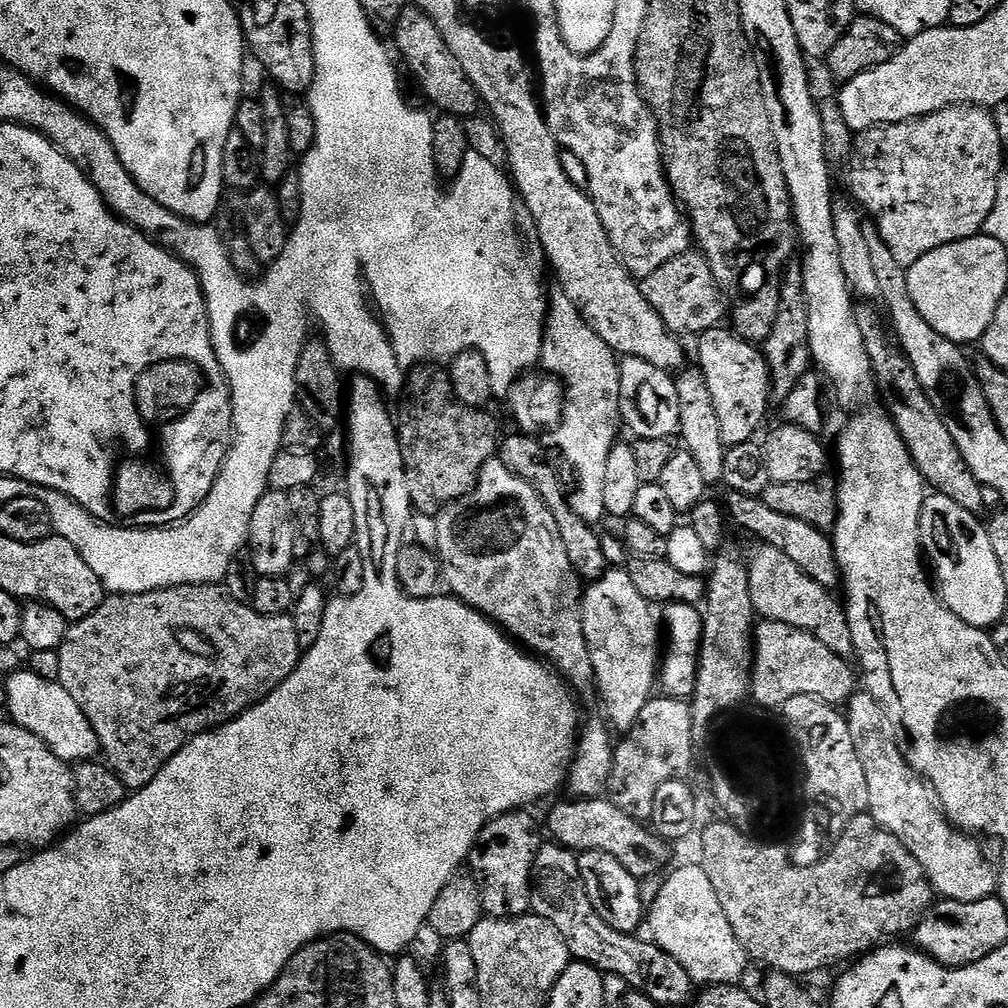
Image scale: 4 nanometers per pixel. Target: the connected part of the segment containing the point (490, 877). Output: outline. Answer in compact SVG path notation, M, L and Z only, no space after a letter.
M517 810L514 812L507 812L501 816L495 816L494 819L481 830L480 836L476 839L476 844L472 848L472 852L468 855L467 863L469 865L472 864L472 869L470 869L471 875L474 877L476 885L480 888L480 907L488 916L522 916L529 911L528 894L532 891L532 867L534 866L536 855L542 843L540 832L536 829L536 820L530 813L531 811L528 810Z

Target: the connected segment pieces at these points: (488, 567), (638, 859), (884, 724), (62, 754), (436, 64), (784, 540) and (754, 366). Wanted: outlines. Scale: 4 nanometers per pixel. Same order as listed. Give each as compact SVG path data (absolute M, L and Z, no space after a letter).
M493 458L486 462L486 466L482 466L478 482L470 494L445 504L435 513L434 520L434 551L447 591L467 608L481 612L533 656L551 665L563 676L564 683L581 697L591 692L593 695L596 675L582 626L582 581L574 566L570 566L566 546L562 546L554 518L540 495L518 474L511 472L499 458Z
M607 798L567 799L562 801L561 804L554 805L552 813L548 816L548 832L552 835L549 837L555 843L561 844L564 848L570 848L577 854L581 852L605 852L610 854L614 858L618 858L618 862L622 862L622 866L626 866L626 870L630 870L630 874L634 874L637 878L652 876L655 872L667 866L669 845L665 840L657 836L651 827L645 826L639 820L630 818L630 814L618 810L618 806L614 806L611 800Z
M866 690L857 691L846 705L850 738L858 750L858 762L866 773L867 811L891 836L902 842L905 853L917 860L937 897L958 902L978 902L998 888L998 872L988 865L979 839L959 829L944 815L931 787L908 764L890 731L884 707Z
M17 670L7 677L6 687L11 723L22 726L30 730L30 734L42 738L42 742L46 742L46 746L50 746L52 753L65 764L72 766L77 762L92 762L101 755L98 734L94 734L94 726L90 726L86 714L82 714L82 706L78 706L78 702L74 702L74 698L70 698L67 690L57 681L47 681L46 678L39 677L29 670Z
M415 6L405 7L398 18L394 29L396 48L402 59L408 63L414 79L420 83L422 91L428 95L432 104L440 107L441 113L461 118L475 116L478 112L478 97L476 87L470 82L466 70L462 70L462 62L450 54L450 46L446 46L446 38L434 26L434 22L424 12Z
M728 492L728 508L726 504L726 516L732 520L744 532L757 536L757 541L774 546L790 558L790 562L797 564L814 582L818 582L823 588L836 590L841 587L840 563L836 557L836 546L833 537L822 531L821 528L810 526L810 522L801 522L798 518L790 518L786 514L778 514L770 510L766 502L759 496L750 494L738 494Z
M728 326L700 333L695 344L696 356L700 359L698 367L706 378L706 386L710 386L710 399L718 414L725 449L753 439L760 423L768 416L768 400L773 399L771 371L763 351L753 341L737 336Z

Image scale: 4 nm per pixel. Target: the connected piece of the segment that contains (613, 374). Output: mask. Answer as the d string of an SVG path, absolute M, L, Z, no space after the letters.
M553 291L554 294L546 304L544 317L544 345L540 351L540 364L547 375L555 378L564 390L564 409L562 418L551 433L552 440L556 443L556 452L560 460L568 469L563 469L562 476L566 481L570 510L578 514L588 524L599 525L600 519L605 519L604 503L602 497L606 494L606 461L610 458L610 450L618 442L616 436L622 432L620 418L620 360L618 353L582 318L578 306L570 302L570 298L564 292Z

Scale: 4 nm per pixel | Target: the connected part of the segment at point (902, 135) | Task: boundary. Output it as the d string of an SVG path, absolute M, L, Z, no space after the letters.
M971 106L943 108L929 116L919 116L917 120L907 120L901 124L886 124L879 128L871 128L870 131L863 133L855 141L854 156L855 159L860 159L860 172L856 172L852 176L853 194L851 193L851 195L854 197L855 203L865 213L868 211L873 216L869 217L879 228L886 246L890 246L890 254L894 254L894 258L898 258L898 262L905 270L914 262L918 262L918 258L922 258L922 254L930 254L930 250L938 250L938 246L946 246L950 242L958 242L971 236L981 235L986 218L990 218L998 194L1002 190L1000 171L1004 168L1004 140L1000 137L1000 128L996 125L996 120L992 116L995 115L986 108Z

